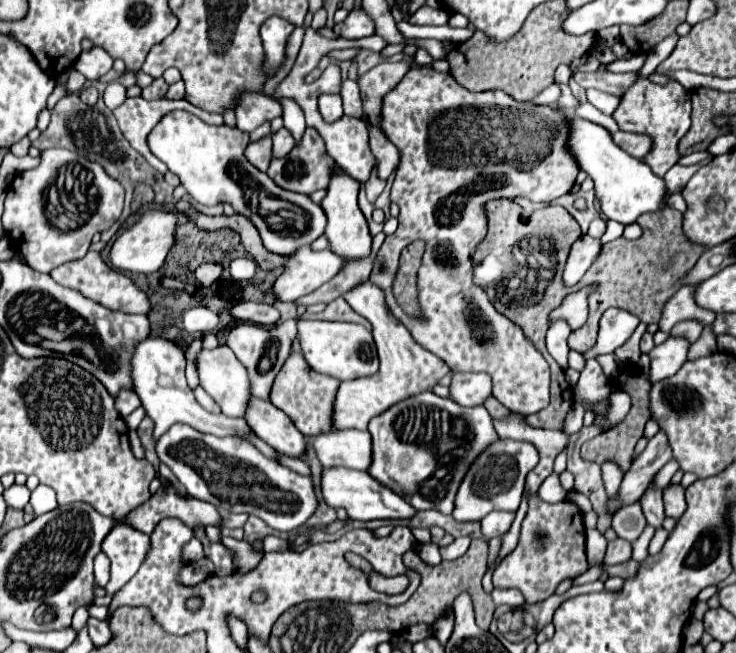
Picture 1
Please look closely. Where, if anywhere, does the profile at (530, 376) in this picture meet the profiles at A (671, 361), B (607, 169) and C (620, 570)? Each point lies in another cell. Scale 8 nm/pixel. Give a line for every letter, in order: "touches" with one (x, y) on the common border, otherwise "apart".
A: apart
B: touches (568, 145)
C: apart

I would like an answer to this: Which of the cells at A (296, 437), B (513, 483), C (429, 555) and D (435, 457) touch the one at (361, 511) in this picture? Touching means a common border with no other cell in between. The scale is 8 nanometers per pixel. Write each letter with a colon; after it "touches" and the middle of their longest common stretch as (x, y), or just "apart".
A: apart
B: apart
C: apart
D: touches (392, 490)

